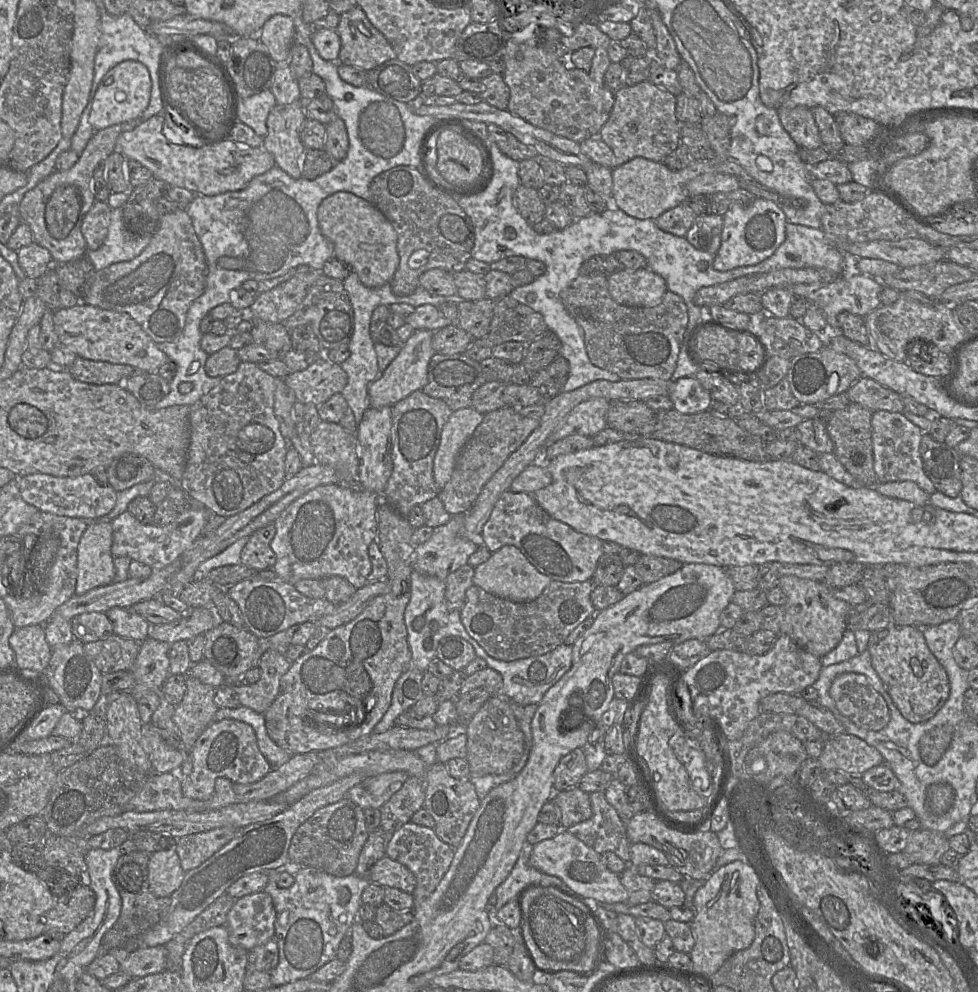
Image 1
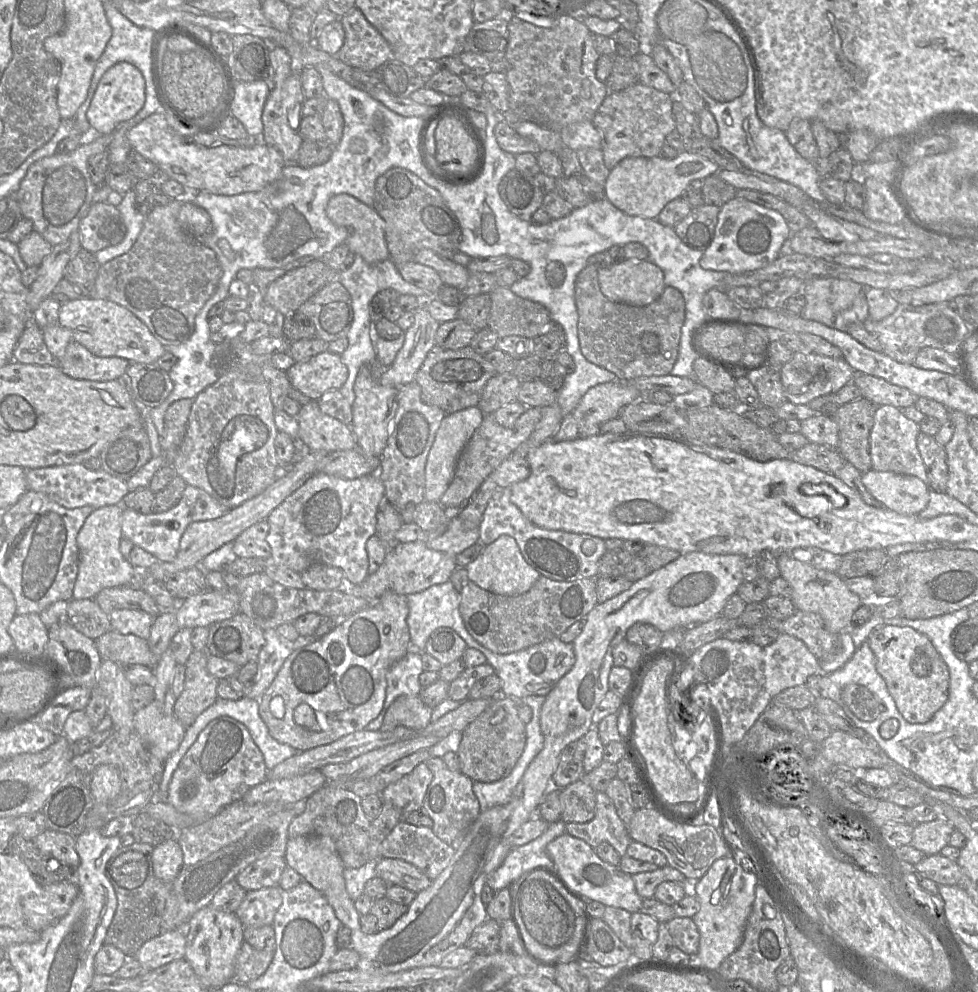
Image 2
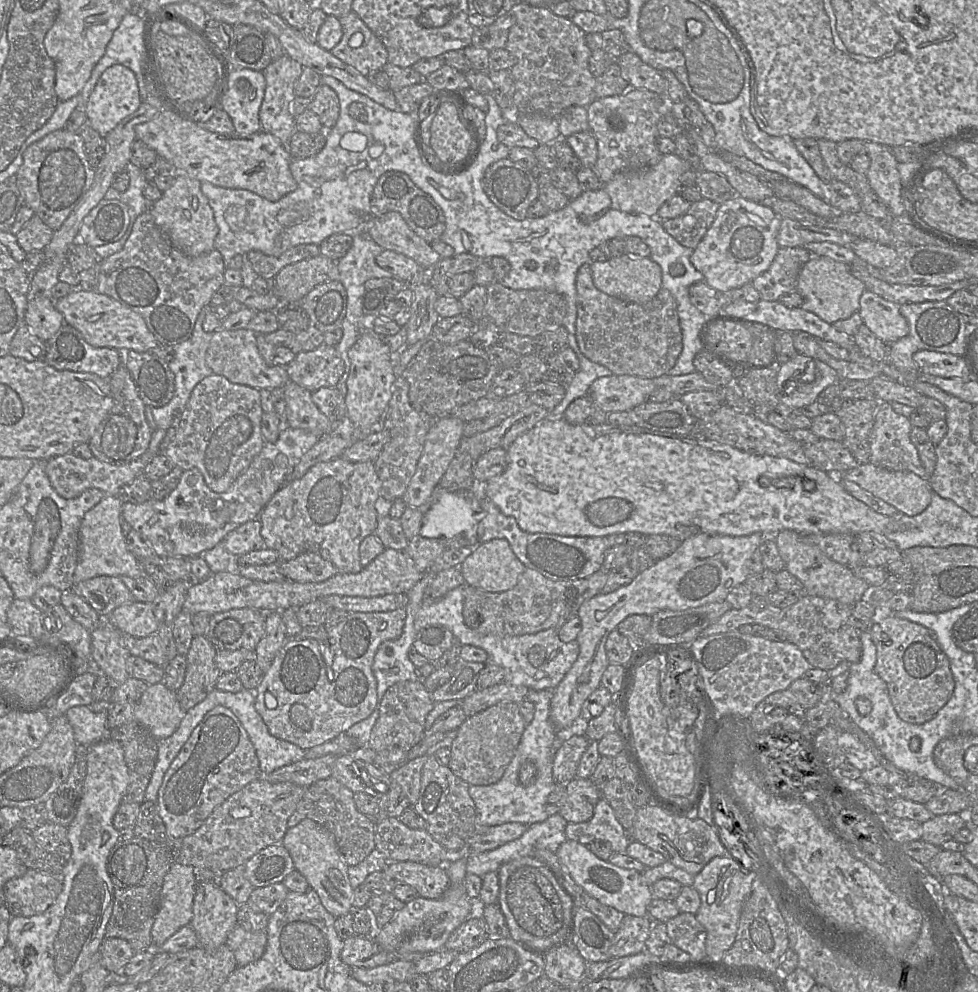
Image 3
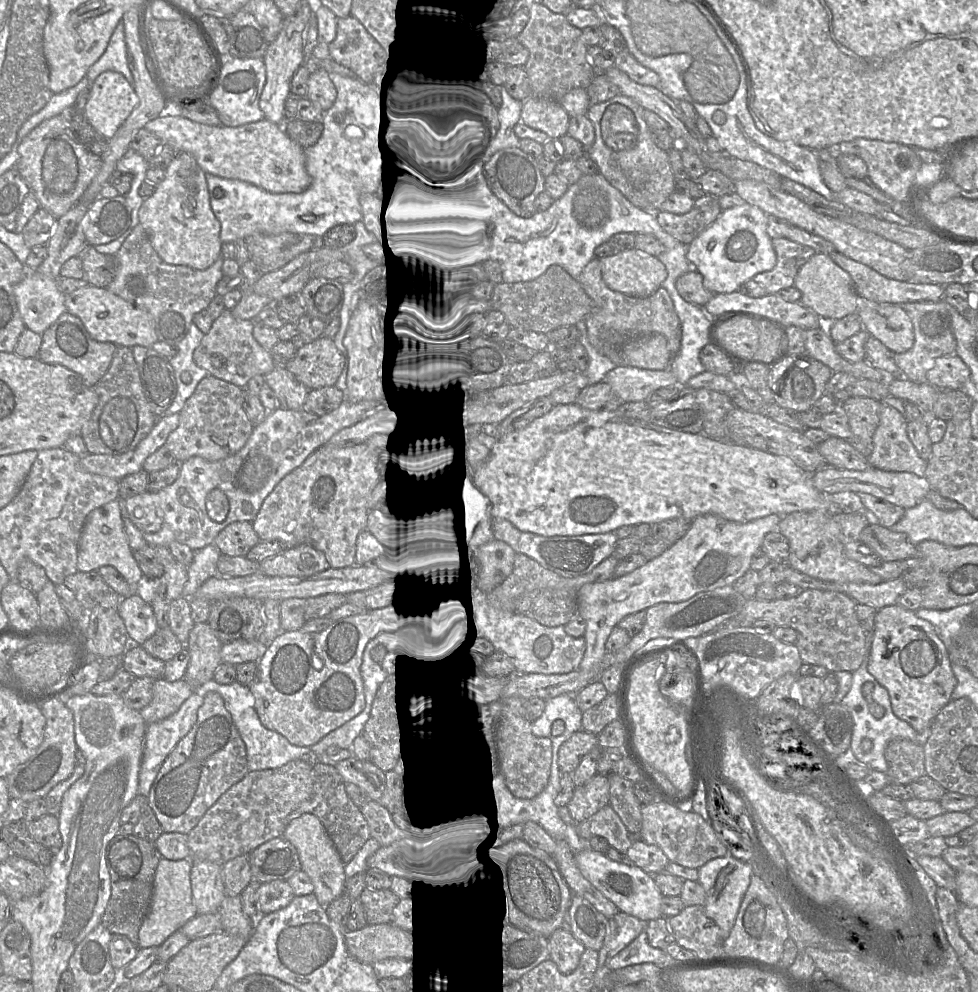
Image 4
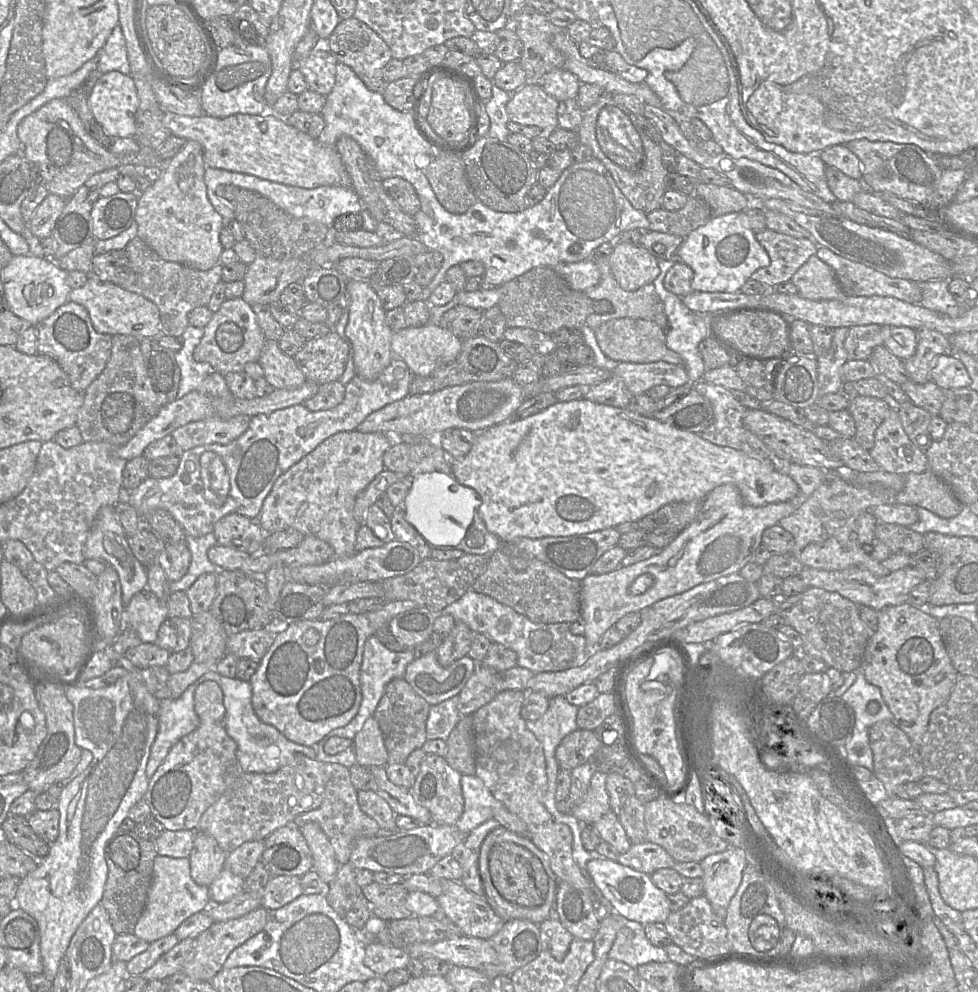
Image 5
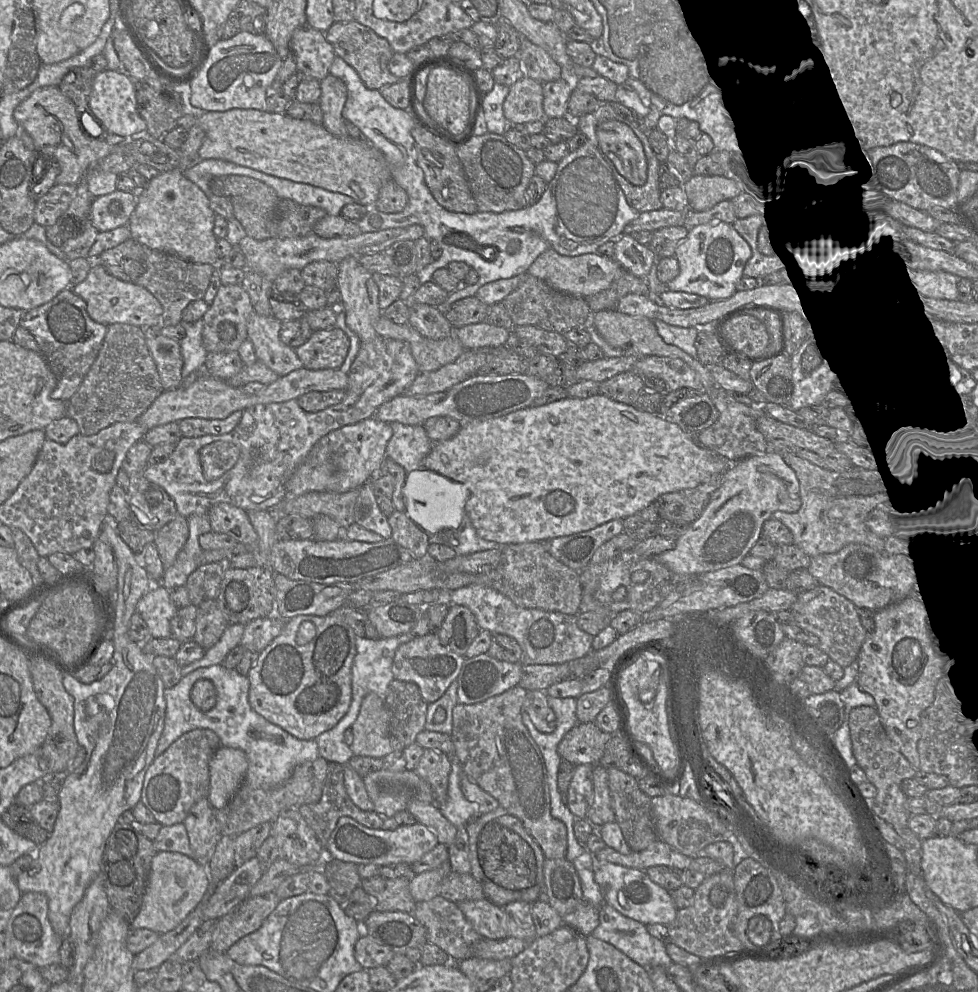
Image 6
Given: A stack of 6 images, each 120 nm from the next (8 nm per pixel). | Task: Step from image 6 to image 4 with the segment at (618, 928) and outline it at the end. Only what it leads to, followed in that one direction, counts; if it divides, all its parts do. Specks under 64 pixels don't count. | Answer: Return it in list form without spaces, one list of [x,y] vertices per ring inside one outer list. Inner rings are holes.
[[[643,930],[629,945],[609,960],[608,968],[614,971],[642,963],[653,963],[660,968],[673,960],[664,950],[650,946],[646,931]]]

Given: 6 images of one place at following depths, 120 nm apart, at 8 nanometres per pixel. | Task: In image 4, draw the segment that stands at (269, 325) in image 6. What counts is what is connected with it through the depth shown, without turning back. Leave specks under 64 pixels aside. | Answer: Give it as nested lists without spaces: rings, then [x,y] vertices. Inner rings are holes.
[[[277,364],[267,375],[265,382],[274,390],[280,406],[287,410],[303,410],[310,390],[300,383],[285,367]]]

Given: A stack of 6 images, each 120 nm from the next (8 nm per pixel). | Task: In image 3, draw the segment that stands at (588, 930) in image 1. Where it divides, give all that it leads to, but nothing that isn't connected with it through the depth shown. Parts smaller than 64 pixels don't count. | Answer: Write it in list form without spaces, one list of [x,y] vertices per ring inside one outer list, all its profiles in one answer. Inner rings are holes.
[[[525,856],[503,864],[497,873],[498,904],[514,941],[540,952],[570,941],[575,908],[556,883],[553,871],[545,863]]]

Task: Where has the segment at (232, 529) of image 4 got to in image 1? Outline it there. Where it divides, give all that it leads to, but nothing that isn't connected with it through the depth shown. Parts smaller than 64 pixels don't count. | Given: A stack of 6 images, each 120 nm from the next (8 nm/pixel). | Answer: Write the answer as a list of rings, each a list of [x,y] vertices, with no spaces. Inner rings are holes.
[[[269,524],[251,534],[241,551],[241,563],[255,571],[272,569],[276,562],[276,555],[270,543],[275,533],[275,525]]]

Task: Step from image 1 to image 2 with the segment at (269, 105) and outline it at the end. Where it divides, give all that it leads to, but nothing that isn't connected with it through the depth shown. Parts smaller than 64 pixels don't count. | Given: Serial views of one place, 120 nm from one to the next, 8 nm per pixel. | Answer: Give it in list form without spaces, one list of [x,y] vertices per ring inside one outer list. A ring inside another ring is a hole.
[[[266,80],[237,82],[231,113],[245,127],[248,135],[260,137],[263,132],[262,112],[272,89]]]

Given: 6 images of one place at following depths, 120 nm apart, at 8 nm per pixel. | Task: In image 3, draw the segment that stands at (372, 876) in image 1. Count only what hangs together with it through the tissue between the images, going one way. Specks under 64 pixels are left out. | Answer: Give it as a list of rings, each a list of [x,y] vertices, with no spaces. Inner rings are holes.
[[[388,861],[383,872],[397,883],[414,888],[419,897],[438,899],[449,888],[445,867],[431,867],[411,861]]]

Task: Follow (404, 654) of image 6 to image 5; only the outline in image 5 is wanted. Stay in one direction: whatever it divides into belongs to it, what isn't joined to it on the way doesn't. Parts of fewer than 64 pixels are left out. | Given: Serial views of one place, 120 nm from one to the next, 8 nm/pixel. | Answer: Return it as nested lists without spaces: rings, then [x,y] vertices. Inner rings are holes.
[[[431,651],[408,664],[403,678],[414,691],[430,705],[441,703],[452,696],[458,695],[476,668],[476,662],[468,655],[456,660],[451,665],[443,667],[437,659],[436,651]]]

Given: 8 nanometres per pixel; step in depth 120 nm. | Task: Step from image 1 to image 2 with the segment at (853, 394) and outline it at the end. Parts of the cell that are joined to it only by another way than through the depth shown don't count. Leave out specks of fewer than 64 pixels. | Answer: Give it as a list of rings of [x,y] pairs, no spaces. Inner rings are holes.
[[[855,373],[852,382],[860,389],[862,397],[875,405],[908,407],[913,406],[918,398],[907,388],[865,373]]]

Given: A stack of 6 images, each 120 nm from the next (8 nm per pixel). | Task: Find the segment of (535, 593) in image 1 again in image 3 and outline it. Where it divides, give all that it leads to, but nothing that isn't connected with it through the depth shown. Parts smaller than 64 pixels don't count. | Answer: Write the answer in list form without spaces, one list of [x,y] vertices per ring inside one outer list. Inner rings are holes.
[[[501,538],[478,544],[460,566],[467,585],[496,593],[512,589],[526,568]]]

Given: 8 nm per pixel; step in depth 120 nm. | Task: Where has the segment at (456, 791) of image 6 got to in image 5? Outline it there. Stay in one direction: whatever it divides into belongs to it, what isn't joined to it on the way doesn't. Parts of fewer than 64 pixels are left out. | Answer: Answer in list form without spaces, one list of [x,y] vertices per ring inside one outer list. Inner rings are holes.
[[[475,775],[461,776],[464,811],[455,827],[466,834],[493,818],[494,808],[504,806]]]

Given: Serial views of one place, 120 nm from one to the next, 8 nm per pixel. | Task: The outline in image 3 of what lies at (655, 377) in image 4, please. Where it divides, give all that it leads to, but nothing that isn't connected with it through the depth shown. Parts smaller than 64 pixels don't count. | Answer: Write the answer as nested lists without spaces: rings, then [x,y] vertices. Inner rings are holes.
[[[612,374],[596,379],[587,394],[601,410],[609,414],[631,411],[647,401],[648,395],[656,388],[652,378]]]

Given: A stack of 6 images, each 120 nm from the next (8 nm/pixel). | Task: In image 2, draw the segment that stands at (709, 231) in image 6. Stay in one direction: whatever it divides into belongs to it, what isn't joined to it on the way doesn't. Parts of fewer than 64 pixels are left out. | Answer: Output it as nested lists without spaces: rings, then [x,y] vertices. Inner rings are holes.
[[[735,197],[720,208],[713,240],[704,250],[699,265],[705,270],[729,274],[757,270],[773,262],[790,237],[789,224],[779,212]]]

